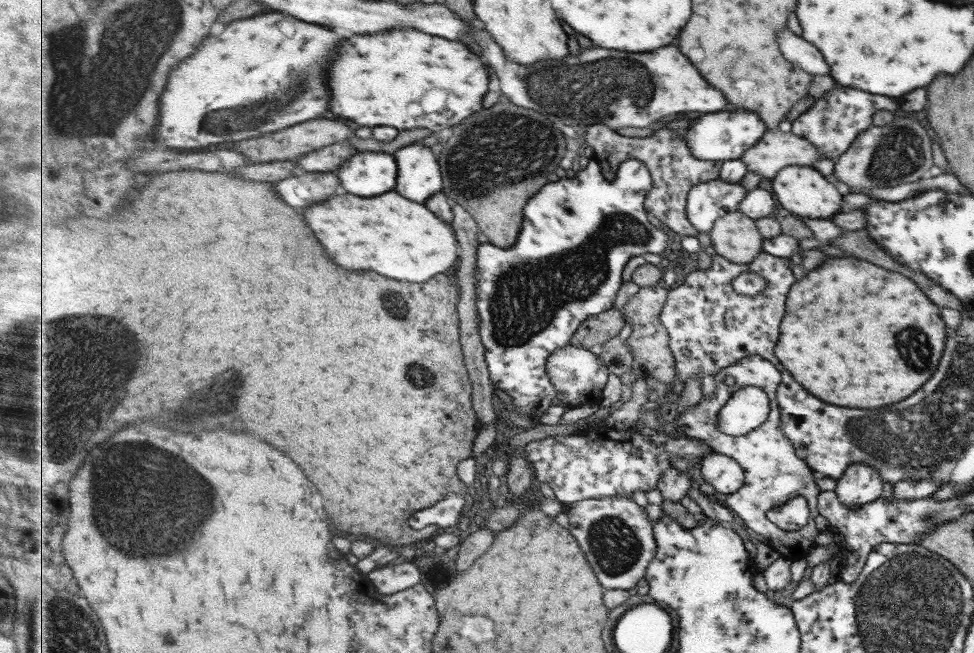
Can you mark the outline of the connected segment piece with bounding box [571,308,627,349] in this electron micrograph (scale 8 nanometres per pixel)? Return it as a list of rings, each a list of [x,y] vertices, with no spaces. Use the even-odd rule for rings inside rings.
[[[612,308],[609,312],[590,317],[583,322],[571,344],[588,349],[598,344],[604,346],[606,341],[610,341],[622,332],[626,323],[625,315],[618,308]]]

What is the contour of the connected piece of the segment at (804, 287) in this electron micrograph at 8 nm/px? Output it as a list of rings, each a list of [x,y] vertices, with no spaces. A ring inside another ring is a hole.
[[[834,258],[824,262],[820,268],[808,272],[796,284],[796,290],[792,290],[792,298],[788,298],[790,314],[788,318],[784,318],[784,334],[778,346],[778,354],[780,360],[788,366],[788,370],[792,370],[792,374],[800,382],[804,382],[804,386],[808,386],[808,390],[812,390],[816,398],[824,398],[824,402],[848,408],[888,406],[914,394],[934,374],[946,342],[946,324],[940,318],[939,309],[918,290],[912,279],[908,280],[903,274],[878,268],[866,260]],[[830,330],[836,332],[836,340],[826,338]],[[816,342],[842,342],[842,344],[838,346],[838,352],[832,352],[832,344],[816,344]]]

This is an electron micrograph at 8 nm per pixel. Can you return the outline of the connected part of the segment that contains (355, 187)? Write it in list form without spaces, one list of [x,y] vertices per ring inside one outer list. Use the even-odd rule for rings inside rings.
[[[364,151],[348,159],[336,174],[350,194],[372,198],[396,188],[399,176],[396,156],[387,152]]]

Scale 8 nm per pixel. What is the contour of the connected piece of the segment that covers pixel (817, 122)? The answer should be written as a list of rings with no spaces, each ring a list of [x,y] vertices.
[[[836,85],[834,89],[827,90],[825,96],[816,99],[806,112],[792,122],[792,132],[808,140],[814,148],[818,148],[824,158],[836,160],[842,153],[847,152],[860,133],[872,126],[874,113],[887,111],[894,114],[896,108],[898,102],[894,102],[892,98]]]

